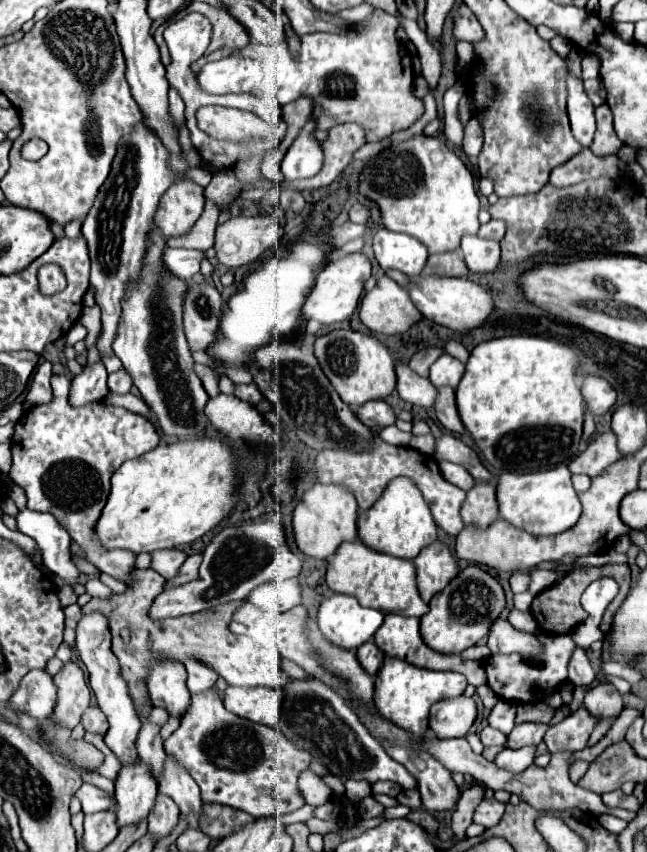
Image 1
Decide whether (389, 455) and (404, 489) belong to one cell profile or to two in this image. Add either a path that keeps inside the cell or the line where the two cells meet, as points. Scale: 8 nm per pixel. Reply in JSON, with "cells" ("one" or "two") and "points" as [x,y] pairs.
{"cells":"two","points":[[370,508],[378,501],[386,486],[393,479],[406,477],[416,483],[417,489],[420,489],[420,492],[424,495],[433,517]]}

